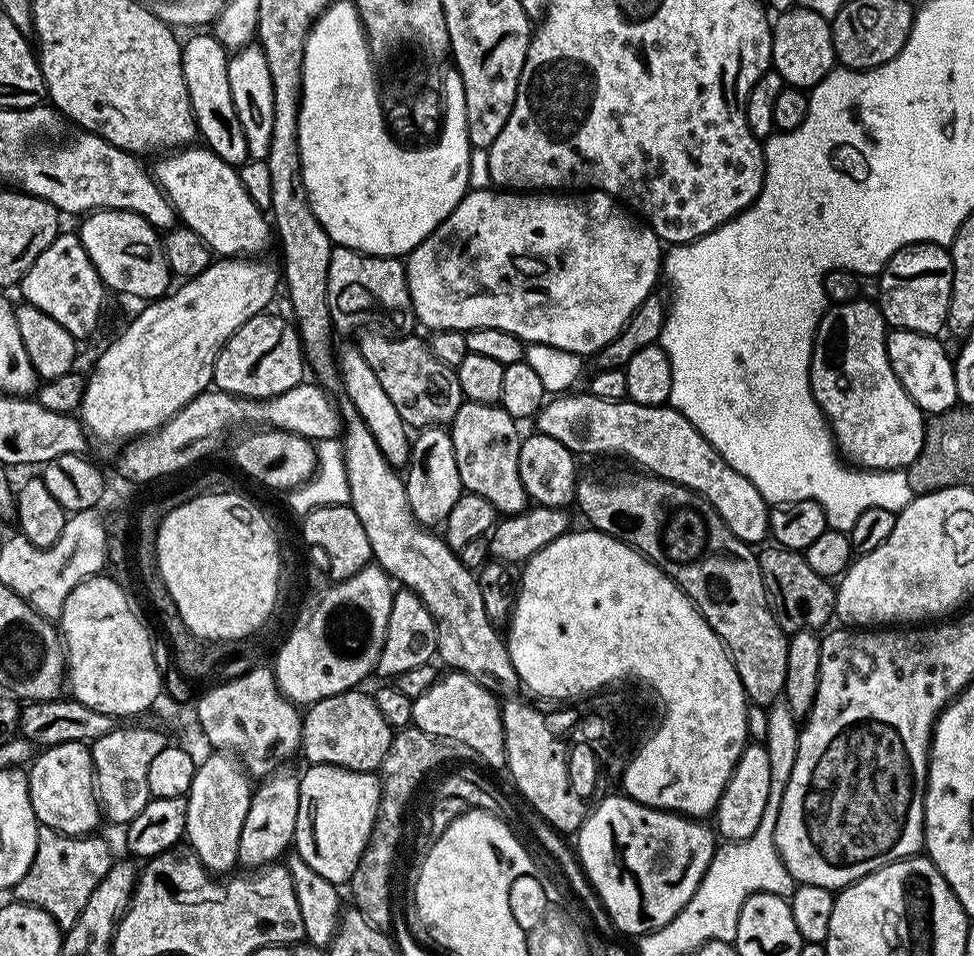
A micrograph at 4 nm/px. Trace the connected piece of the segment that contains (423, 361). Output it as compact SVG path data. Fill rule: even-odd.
M376 330L365 331L363 333L365 336L359 337L360 353L362 358L366 358L366 362L370 362L370 370L374 370L379 384L382 385L382 390L386 390L390 402L394 402L398 414L402 414L409 429L419 430L451 425L454 414L458 414L461 404L465 403L455 367L440 361L432 352L429 341L419 340L416 334L400 334L397 335L397 340L387 340L386 337L372 331Z

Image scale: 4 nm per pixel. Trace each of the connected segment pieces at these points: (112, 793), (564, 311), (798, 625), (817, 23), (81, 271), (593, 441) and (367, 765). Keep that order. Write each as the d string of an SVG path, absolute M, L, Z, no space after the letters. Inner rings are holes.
M116 726L112 732L91 741L92 765L96 775L96 799L105 817L114 823L127 826L150 799L146 773L150 761L166 747L164 736L156 728L122 728Z
M488 186L478 188L477 192L465 192L449 216L406 256L411 311L416 313L417 321L432 328L433 333L458 331L467 334L476 328L493 328L506 330L528 344L554 346L558 350L572 352L578 358L591 357L613 340L630 317L643 306L647 296L653 295L655 288L652 287L662 276L662 241L652 228L633 215L616 197L595 190L576 190L571 194L525 194L520 190L493 190Z
M779 546L765 547L759 553L762 582L768 595L768 604L772 608L778 626L789 634L820 630L829 619L833 619L836 610L835 587L825 577L814 574L810 562L806 562L803 551Z
M795 6L789 12L781 12L775 17L772 24L771 67L784 79L785 85L811 90L823 76L833 71L836 63L829 17Z
M61 231L54 242L34 258L30 270L26 270L20 279L18 291L27 303L42 310L42 314L50 314L50 318L54 318L54 322L58 322L58 326L64 327L77 341L84 342L100 324L106 289L98 270L94 270L94 262L90 262L90 254L86 254L86 246L82 246L75 231Z
M587 390L569 391L567 394L556 394L545 403L544 407L534 417L535 431L541 436L558 438L562 446L566 446L574 454L584 456L600 456L603 452L609 452L612 456L625 456L637 464L637 469L653 476L660 476L663 480L672 480L676 484L686 486L697 492L726 522L728 529L742 542L753 546L760 546L769 539L768 530L768 501L758 494L754 482L750 482L738 470L734 470L714 450L714 446L705 436L698 431L677 408L658 405L640 405L638 402L625 398L623 400L607 400L593 396Z
M364 690L339 692L311 705L302 716L300 752L308 764L329 764L355 772L376 772L390 750L394 728Z

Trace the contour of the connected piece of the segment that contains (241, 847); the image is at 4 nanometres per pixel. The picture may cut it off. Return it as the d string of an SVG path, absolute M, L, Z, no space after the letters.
M288 770L273 772L261 783L264 785L261 788L259 785L252 793L250 810L246 810L246 822L242 822L242 838L238 842L239 863L245 864L245 869L259 870L277 863L296 839L300 781L295 771L293 773L284 771Z

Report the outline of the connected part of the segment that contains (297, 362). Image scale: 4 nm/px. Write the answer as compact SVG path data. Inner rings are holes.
M272 310L260 312L254 318L247 320L242 327L235 332L220 353L216 356L214 370L212 371L212 384L219 391L229 392L232 396L242 396L250 400L265 400L271 396L282 394L294 386L298 386L306 376L306 361L304 347L301 344L300 334L295 327L284 325L280 316L275 316Z

